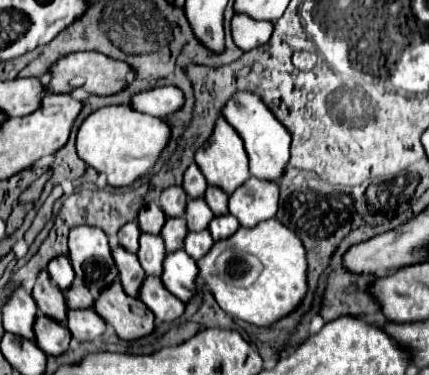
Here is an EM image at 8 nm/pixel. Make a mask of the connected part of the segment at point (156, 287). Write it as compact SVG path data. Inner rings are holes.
M146 278L140 290L140 300L152 310L152 314L160 322L172 322L180 318L186 308L184 302L174 298L174 294L170 294L166 286L162 286L160 278Z

